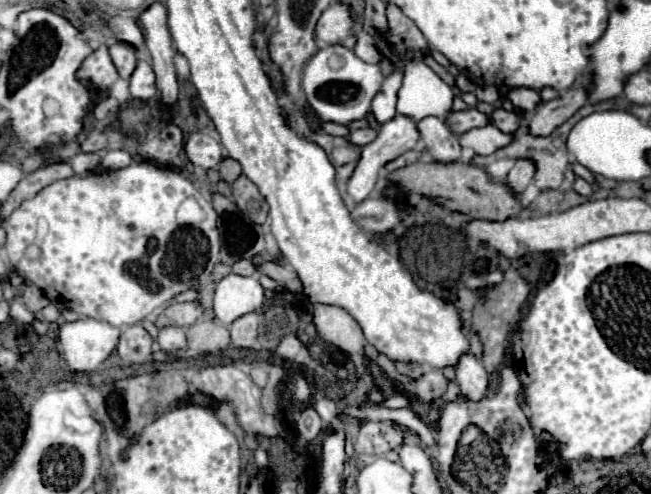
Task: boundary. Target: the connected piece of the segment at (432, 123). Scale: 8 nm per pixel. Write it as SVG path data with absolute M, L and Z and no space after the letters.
M427 117L417 123L421 139L429 151L429 155L437 163L455 163L461 159L461 145L459 139L449 131L443 119Z

